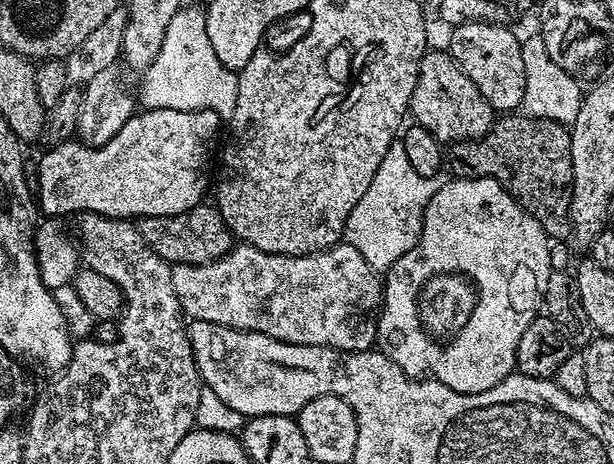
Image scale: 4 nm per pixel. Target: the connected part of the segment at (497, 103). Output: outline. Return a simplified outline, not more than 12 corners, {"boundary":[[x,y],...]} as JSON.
{"boundary":[[506,24],[450,30],[451,58],[492,109],[525,95],[520,38]]}

